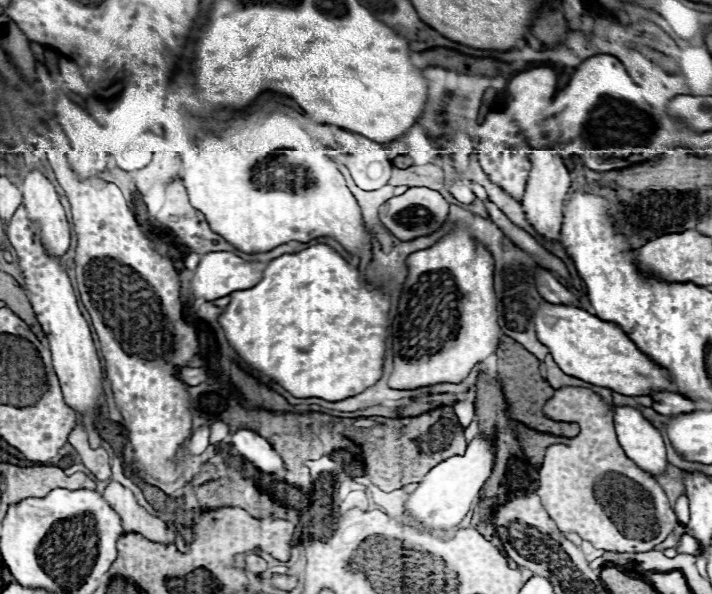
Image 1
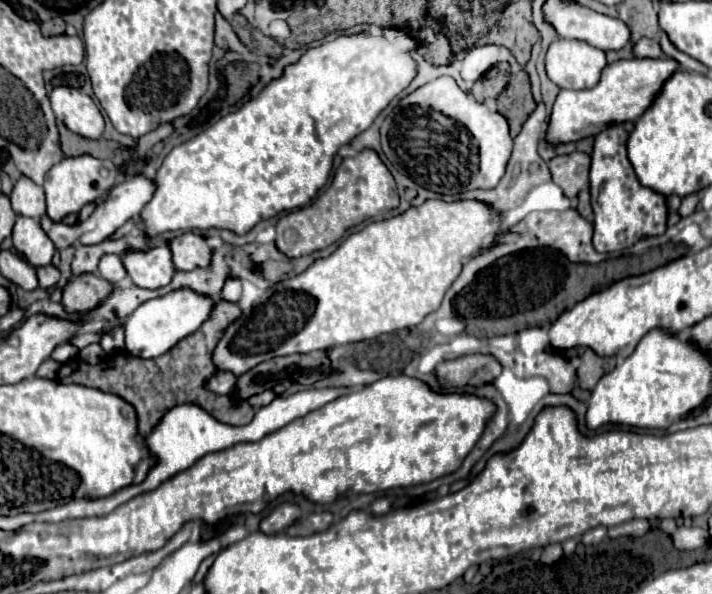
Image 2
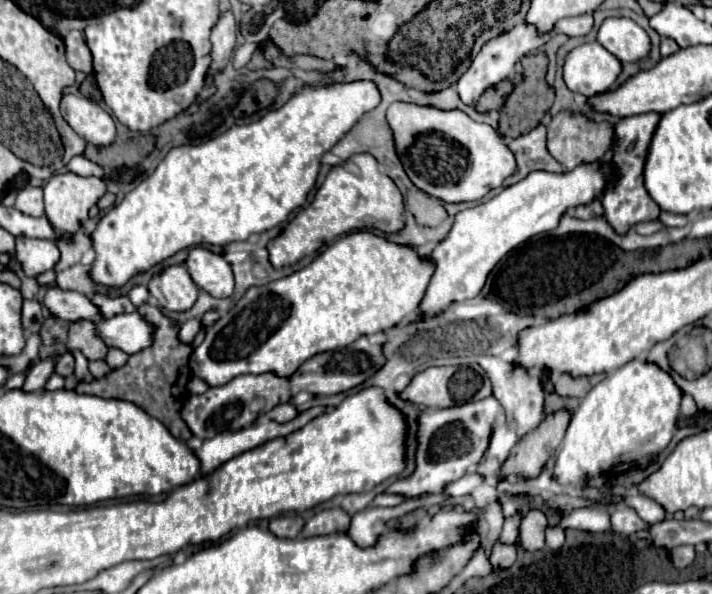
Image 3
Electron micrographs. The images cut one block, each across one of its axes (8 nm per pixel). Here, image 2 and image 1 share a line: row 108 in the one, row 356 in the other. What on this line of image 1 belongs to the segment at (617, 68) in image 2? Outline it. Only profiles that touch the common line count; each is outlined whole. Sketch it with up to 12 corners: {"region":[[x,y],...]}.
{"region":[[542,302],[536,338],[564,374],[626,396],[666,370],[578,306]]}

